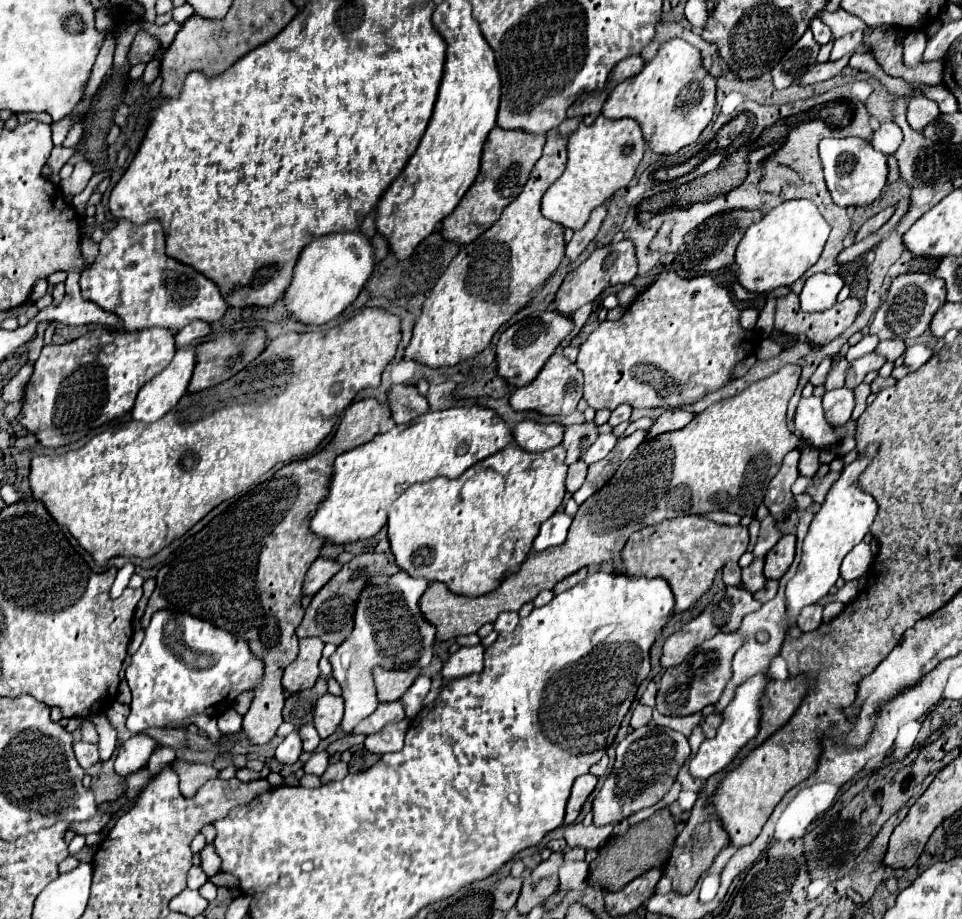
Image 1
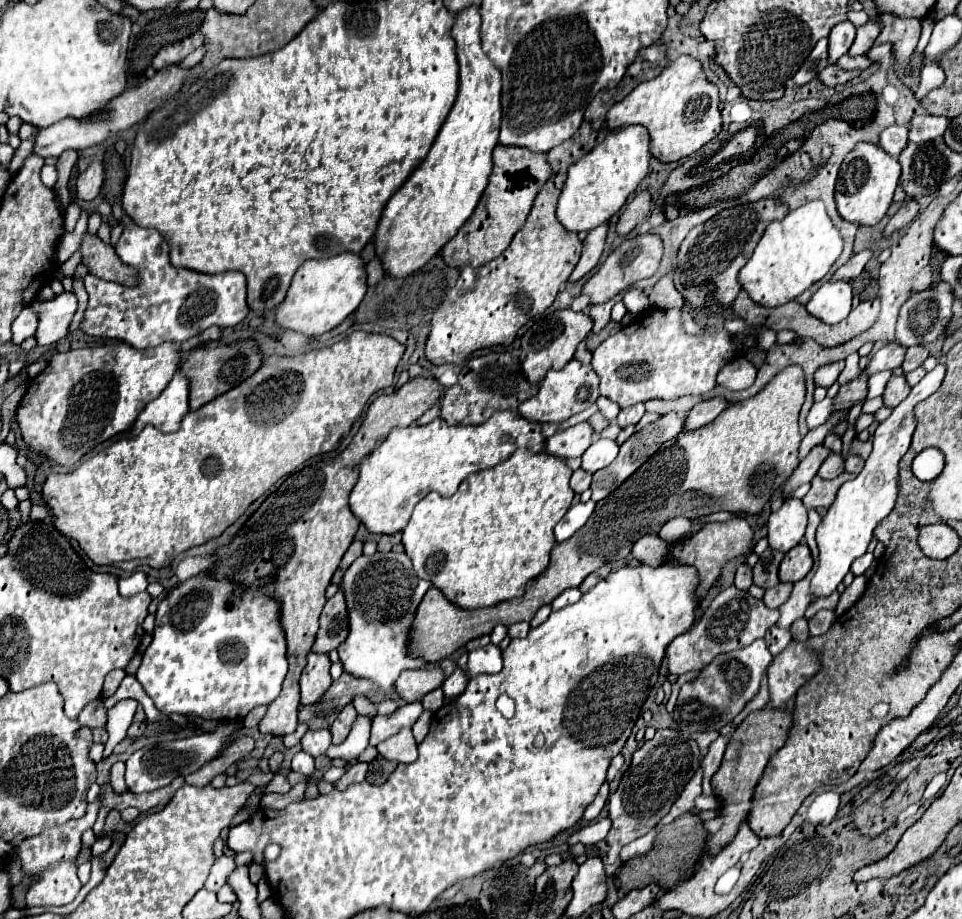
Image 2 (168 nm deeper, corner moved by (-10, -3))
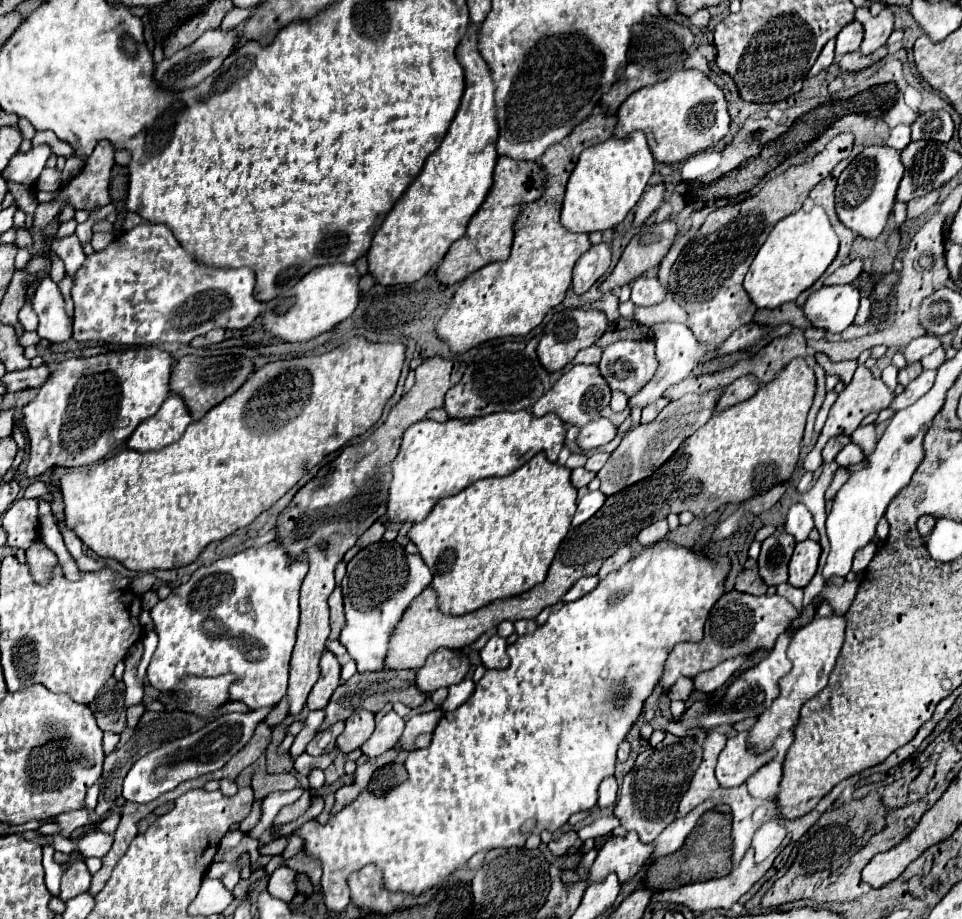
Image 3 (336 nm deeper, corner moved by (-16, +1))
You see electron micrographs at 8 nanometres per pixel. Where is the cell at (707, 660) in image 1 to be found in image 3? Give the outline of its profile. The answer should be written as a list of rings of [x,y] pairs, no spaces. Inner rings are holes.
[[[784,632],[778,636],[776,640],[776,646],[774,650],[758,664],[754,666],[752,670],[744,672],[726,692],[726,696],[720,700],[720,704],[714,704],[710,700],[698,700],[694,702],[686,714],[684,714],[684,720],[678,720],[678,722],[684,722],[688,724],[688,728],[694,728],[694,726],[702,726],[702,728],[716,728],[720,724],[734,724],[734,722],[740,722],[744,718],[752,718],[752,716],[760,716],[762,712],[766,712],[772,702],[778,698],[780,694],[780,678],[784,678],[790,668],[792,668],[792,662],[788,660],[786,656],[786,650],[790,646],[790,640],[792,640],[792,634]],[[712,718],[712,720],[710,720]]]

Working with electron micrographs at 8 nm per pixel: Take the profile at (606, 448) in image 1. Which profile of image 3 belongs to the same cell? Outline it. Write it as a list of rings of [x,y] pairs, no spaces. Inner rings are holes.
[[[596,452],[594,456],[590,456],[590,458],[586,460],[584,468],[590,470],[590,472],[600,472],[600,468],[606,464],[606,460],[608,460],[608,454],[606,454],[606,452]]]

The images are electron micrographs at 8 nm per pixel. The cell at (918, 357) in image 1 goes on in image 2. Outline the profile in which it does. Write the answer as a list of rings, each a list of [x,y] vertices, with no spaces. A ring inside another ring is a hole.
[[[940,360],[936,364],[936,368],[930,370],[912,388],[908,398],[892,410],[892,414],[874,432],[874,440],[872,440],[874,450],[868,456],[862,472],[854,480],[844,482],[842,488],[838,490],[836,500],[828,508],[828,512],[822,518],[822,524],[818,526],[818,532],[816,532],[820,558],[818,558],[818,570],[810,582],[812,598],[830,596],[832,592],[836,592],[838,584],[850,572],[850,564],[866,552],[866,548],[874,536],[874,528],[892,512],[894,502],[896,502],[896,494],[898,494],[898,478],[896,478],[898,476],[898,462],[906,454],[906,450],[910,448],[910,440],[912,440],[912,432],[914,432],[912,408],[920,400],[924,400],[926,396],[930,396],[932,392],[938,390],[938,386],[944,380],[944,372],[946,372],[946,366]]]

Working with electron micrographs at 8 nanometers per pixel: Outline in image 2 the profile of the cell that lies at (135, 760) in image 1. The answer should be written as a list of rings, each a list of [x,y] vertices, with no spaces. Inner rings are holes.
[[[220,724],[214,732],[208,734],[196,734],[190,738],[182,740],[170,740],[164,744],[156,744],[152,748],[142,748],[136,750],[128,760],[126,760],[126,784],[130,792],[152,792],[156,788],[162,788],[170,784],[176,776],[188,776],[190,772],[196,772],[200,766],[214,760],[220,750],[224,748],[226,740],[234,734],[234,724]]]

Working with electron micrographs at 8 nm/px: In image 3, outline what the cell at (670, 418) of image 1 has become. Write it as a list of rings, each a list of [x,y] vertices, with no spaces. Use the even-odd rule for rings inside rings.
[[[742,376],[740,380],[732,382],[720,396],[720,402],[718,402],[718,408],[716,410],[722,410],[722,408],[730,408],[734,404],[740,404],[748,398],[752,398],[760,388],[760,382],[756,380],[756,376]]]

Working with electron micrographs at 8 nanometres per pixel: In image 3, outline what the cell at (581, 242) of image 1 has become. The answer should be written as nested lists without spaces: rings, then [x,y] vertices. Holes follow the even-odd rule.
[[[602,242],[592,246],[574,266],[572,288],[576,294],[584,294],[592,288],[592,284],[606,274],[610,268],[610,248]]]

